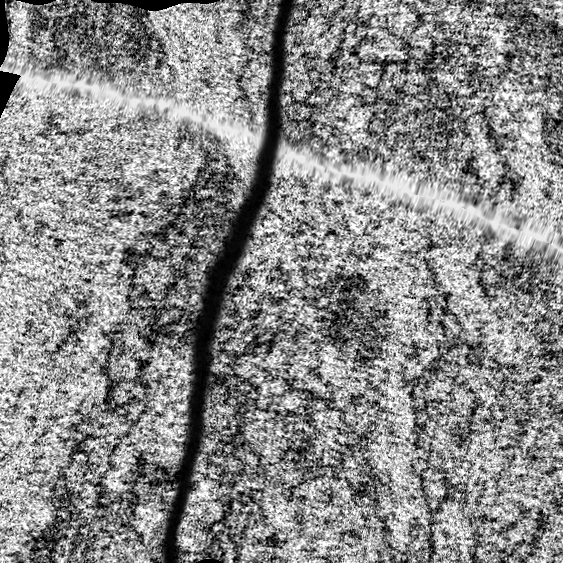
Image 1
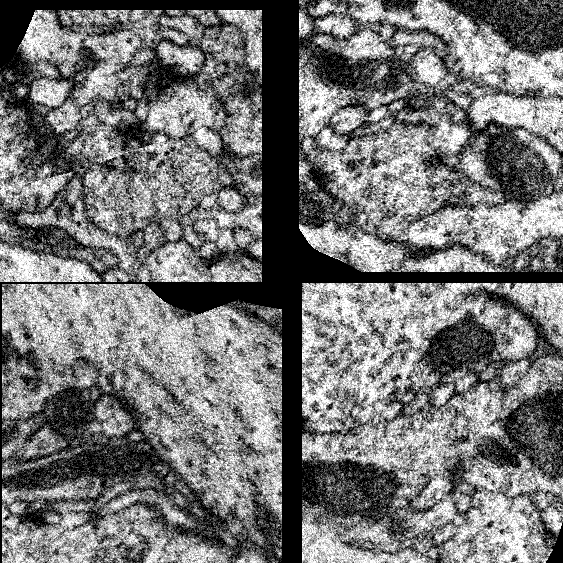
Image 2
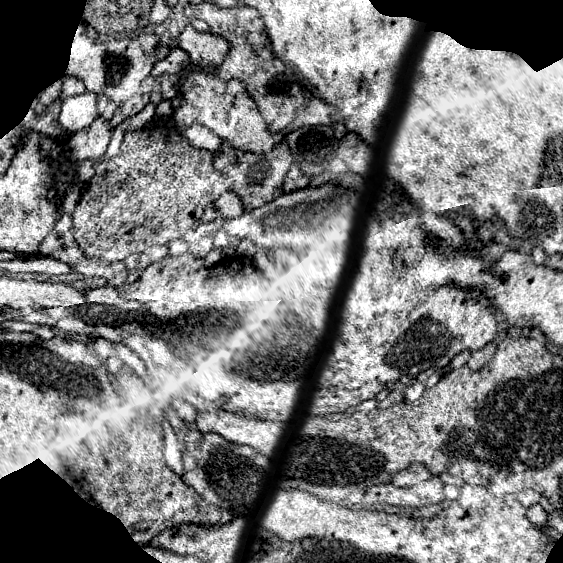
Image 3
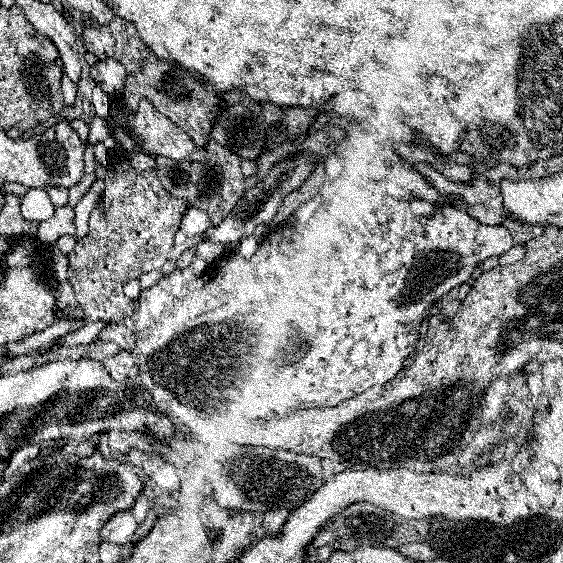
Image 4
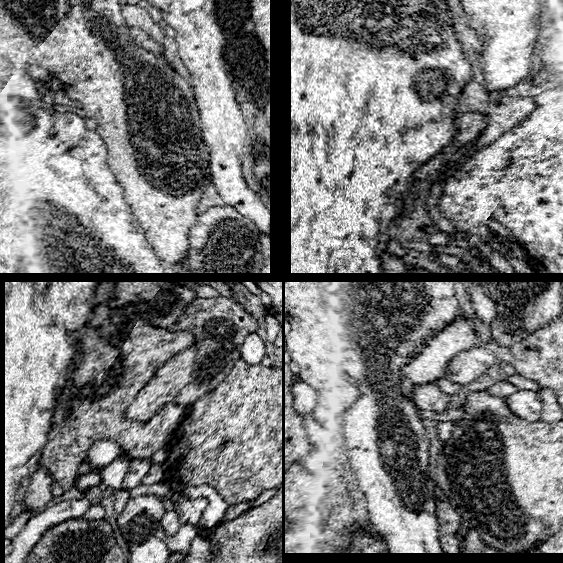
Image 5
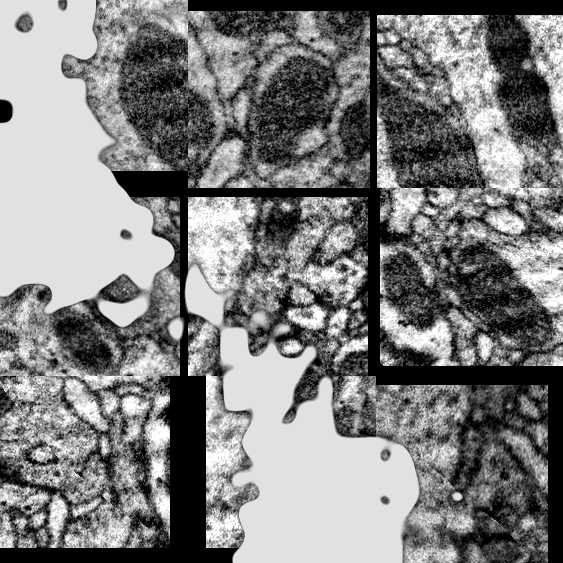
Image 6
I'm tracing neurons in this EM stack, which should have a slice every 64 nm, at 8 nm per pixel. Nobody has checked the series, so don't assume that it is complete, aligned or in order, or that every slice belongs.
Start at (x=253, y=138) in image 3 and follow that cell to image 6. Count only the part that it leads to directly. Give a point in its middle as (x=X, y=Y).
(x=340, y=240)

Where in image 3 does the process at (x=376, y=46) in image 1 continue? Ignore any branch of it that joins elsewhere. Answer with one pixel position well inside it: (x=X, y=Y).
(x=416, y=473)

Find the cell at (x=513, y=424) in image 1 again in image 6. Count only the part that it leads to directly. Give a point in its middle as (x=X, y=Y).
(x=504, y=221)

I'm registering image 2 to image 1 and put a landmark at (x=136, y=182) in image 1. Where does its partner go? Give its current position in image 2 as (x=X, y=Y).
(x=209, y=453)

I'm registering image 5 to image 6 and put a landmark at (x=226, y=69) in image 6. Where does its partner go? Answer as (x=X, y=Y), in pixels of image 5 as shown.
(x=156, y=225)

